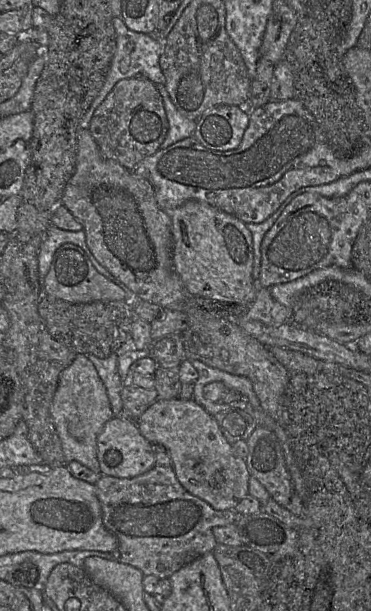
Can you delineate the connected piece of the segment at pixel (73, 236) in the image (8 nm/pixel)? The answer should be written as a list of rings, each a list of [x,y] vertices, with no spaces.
[[[50,225],[45,233],[45,237],[41,243],[38,253],[39,282],[41,284],[42,296],[45,295],[43,293],[44,279],[49,272],[55,252],[60,246],[66,243],[71,243],[79,246],[86,254],[93,267],[101,275],[114,282],[113,278],[111,277],[111,273],[97,261],[97,259],[87,247],[85,232],[83,230],[66,231],[59,229],[54,225]]]

